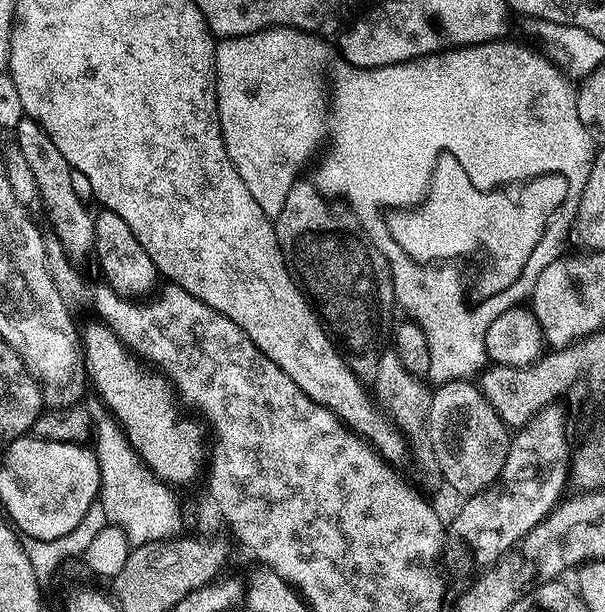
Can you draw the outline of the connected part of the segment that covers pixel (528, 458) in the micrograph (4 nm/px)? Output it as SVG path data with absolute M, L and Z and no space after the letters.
M555 428L553 434L521 434L517 444L511 444L515 448L513 452L513 464L505 464L505 466L523 466L523 464L539 464L545 474L545 484L549 488L551 494L529 494L529 496L513 496L513 494L505 494L497 490L495 483L489 485L485 491L479 492L476 496L468 496L462 501L463 504L459 508L459 513L454 514L450 521L455 528L459 528L459 536L467 536L465 546L468 547L469 553L474 557L474 563L481 566L491 566L496 563L511 547L518 545L523 537L529 534L529 530L533 530L540 522L551 513L551 509L560 503L561 497L564 495L563 487L569 484L569 448L567 452L567 444L569 444L569 434L561 434L561 428Z

